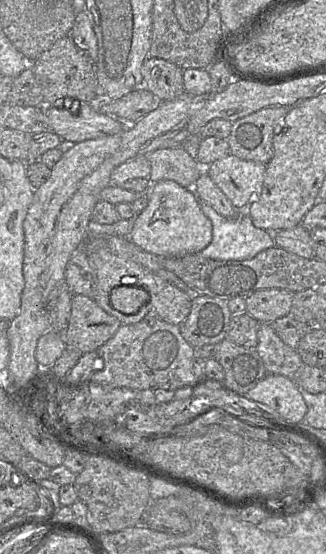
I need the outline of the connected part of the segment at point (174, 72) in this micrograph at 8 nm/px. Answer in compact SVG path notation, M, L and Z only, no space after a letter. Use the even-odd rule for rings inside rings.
M148 57L141 67L143 85L160 102L184 95L183 69L160 58Z

